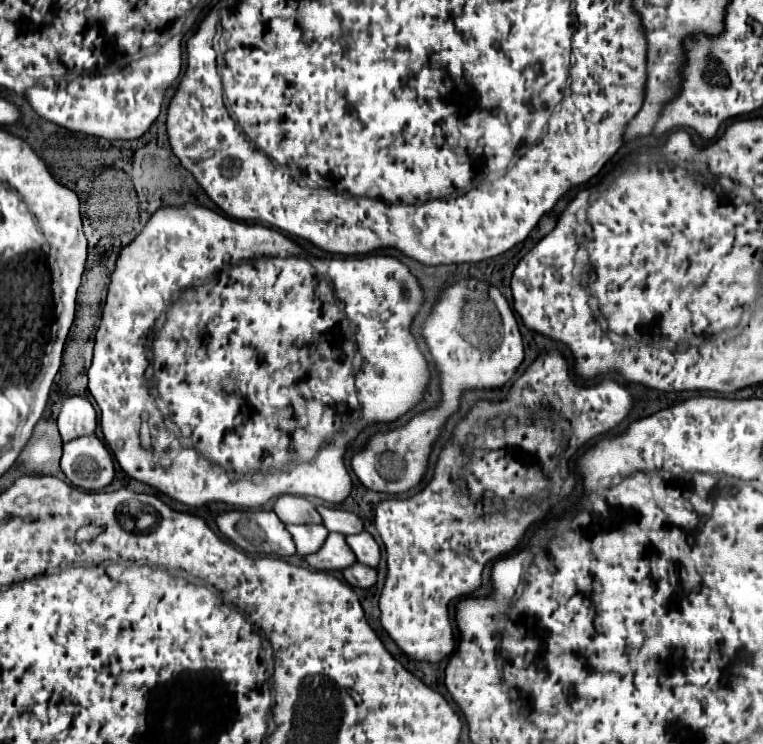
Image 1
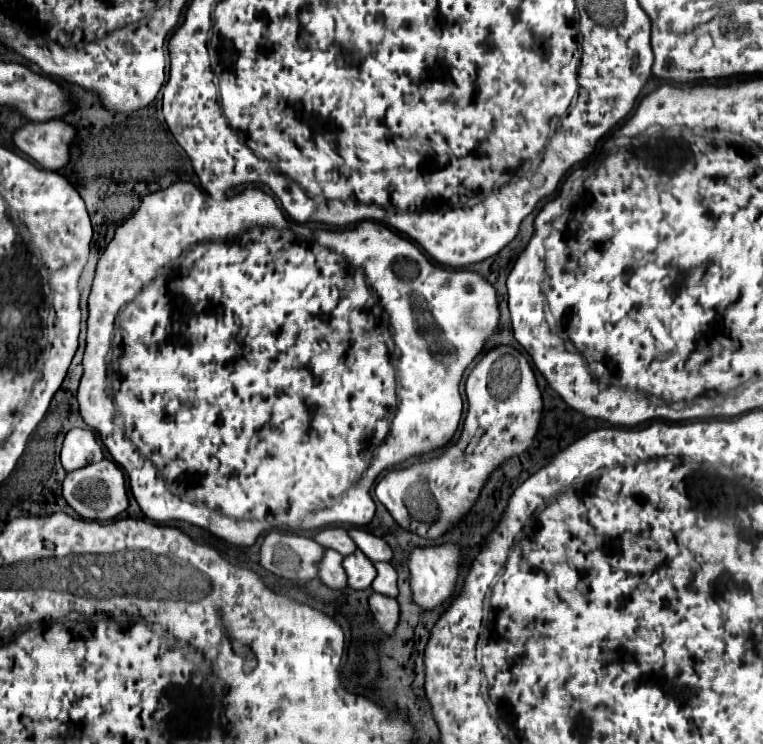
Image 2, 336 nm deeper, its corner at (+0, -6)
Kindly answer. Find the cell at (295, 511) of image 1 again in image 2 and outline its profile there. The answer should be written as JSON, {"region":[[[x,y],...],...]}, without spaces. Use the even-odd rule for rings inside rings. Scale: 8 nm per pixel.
{"region":[[[326,527],[322,531],[318,531],[314,535],[314,539],[322,545],[322,547],[328,547],[328,549],[334,549],[338,551],[340,555],[348,555],[348,553],[354,553],[356,551],[356,543],[350,539],[348,531],[344,527]]]}

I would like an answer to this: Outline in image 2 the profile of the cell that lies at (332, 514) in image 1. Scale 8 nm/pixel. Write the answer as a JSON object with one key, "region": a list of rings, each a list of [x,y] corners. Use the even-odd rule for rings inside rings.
{"region":[[[352,527],[352,529],[348,529],[348,533],[350,533],[350,537],[354,539],[354,543],[358,545],[358,549],[360,549],[372,563],[390,561],[390,559],[392,559],[392,549],[390,549],[390,545],[388,545],[384,539],[372,535],[372,533],[368,533],[368,531],[360,529],[360,527]]]}

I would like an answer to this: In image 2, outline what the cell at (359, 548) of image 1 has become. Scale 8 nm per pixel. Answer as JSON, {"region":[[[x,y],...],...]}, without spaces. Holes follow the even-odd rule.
{"region":[[[374,563],[376,571],[378,571],[378,577],[374,579],[372,583],[372,589],[376,593],[382,593],[382,595],[388,595],[388,597],[398,597],[398,585],[396,585],[396,571],[390,563]]]}

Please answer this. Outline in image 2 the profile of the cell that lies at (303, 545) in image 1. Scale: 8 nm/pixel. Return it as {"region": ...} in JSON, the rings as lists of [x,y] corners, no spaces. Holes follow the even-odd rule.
{"region":[[[326,549],[326,555],[324,559],[320,561],[320,581],[326,583],[328,587],[332,589],[344,589],[348,585],[348,577],[344,573],[344,567],[342,567],[342,555],[332,551],[332,549]]]}

